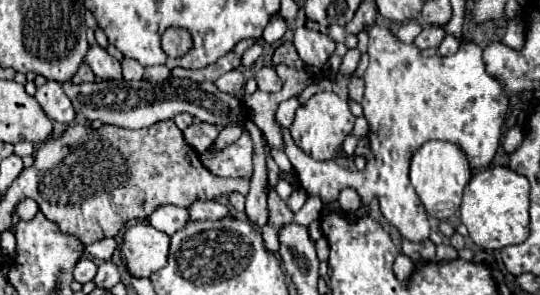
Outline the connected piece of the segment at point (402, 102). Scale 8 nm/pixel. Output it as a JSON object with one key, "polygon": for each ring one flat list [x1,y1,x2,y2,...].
{"polygon":[[374,25,368,33,370,65,364,73,366,93,362,107,364,117,370,123,368,139,374,157,368,161,366,169,352,173,336,167,336,161,316,161,292,143,290,131,282,131,286,141,284,153,288,155,294,171,298,171,300,187,304,187,308,195,320,197,324,205,336,201,338,193,346,187,356,189,364,203,378,197,386,221,396,227,404,239,414,243,424,241,426,249,422,251,422,257,426,261,434,261,434,245,428,237,428,215,408,179,410,159,422,143,442,139,460,147,472,169,486,167,500,145,508,97,504,95,502,85,486,73,482,47,472,41,462,43,460,49,448,57,422,57,414,43,402,43,386,27]]}

